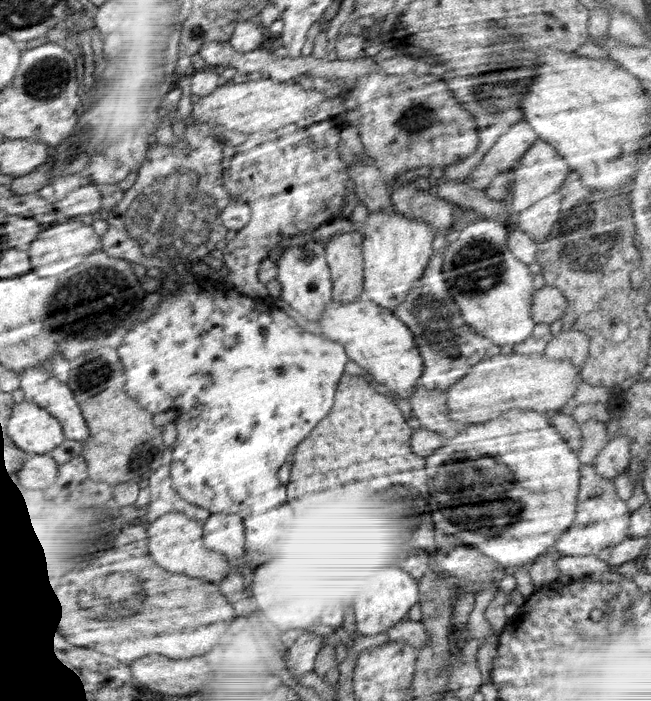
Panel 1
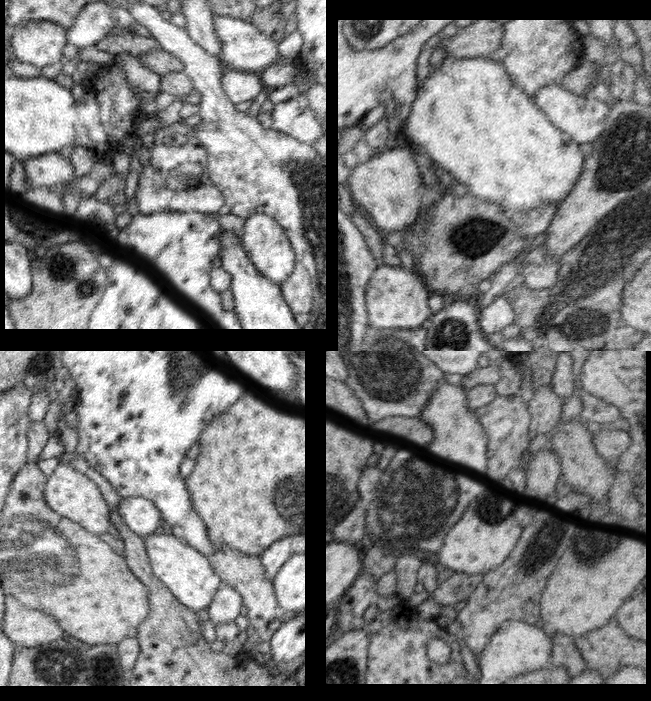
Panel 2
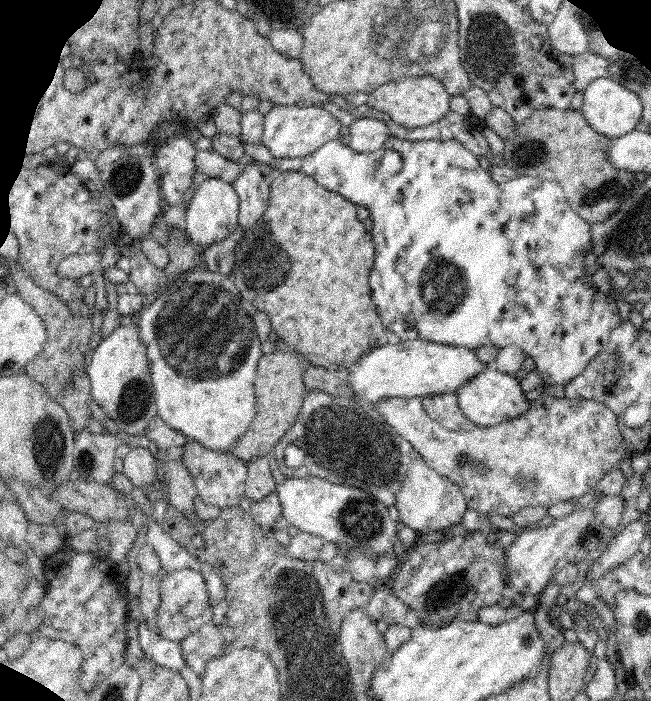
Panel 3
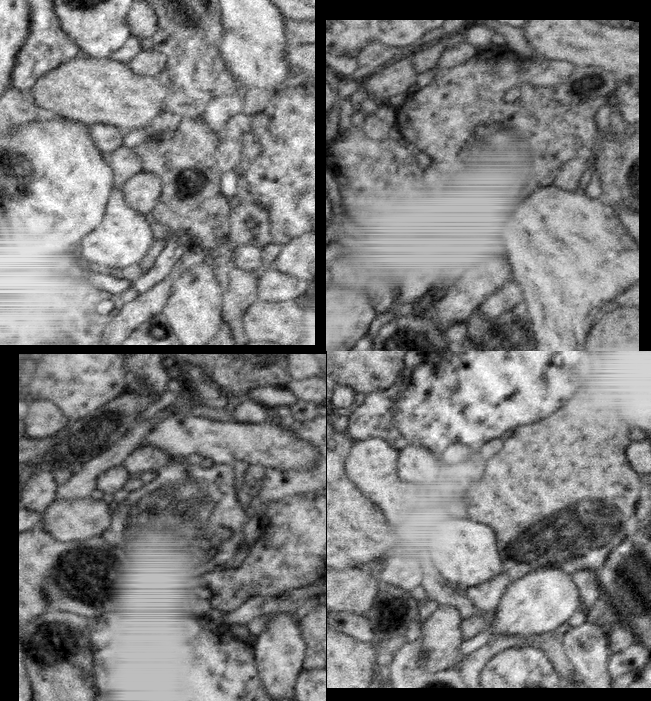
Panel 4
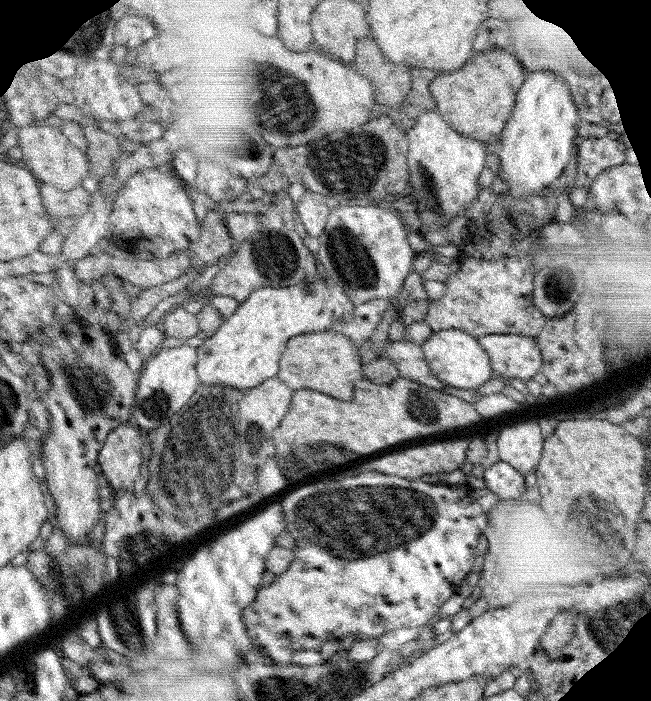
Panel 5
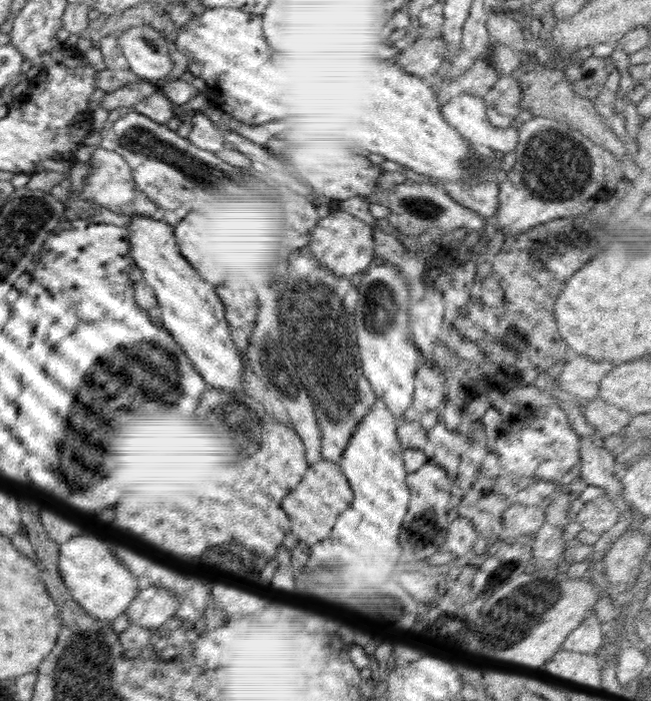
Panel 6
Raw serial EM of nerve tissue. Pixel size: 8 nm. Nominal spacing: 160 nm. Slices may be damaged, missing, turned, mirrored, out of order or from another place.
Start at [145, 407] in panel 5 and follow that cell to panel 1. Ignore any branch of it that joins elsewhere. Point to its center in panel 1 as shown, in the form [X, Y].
[494, 291]

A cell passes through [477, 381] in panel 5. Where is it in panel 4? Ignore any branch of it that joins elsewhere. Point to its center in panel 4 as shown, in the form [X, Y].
[540, 602]

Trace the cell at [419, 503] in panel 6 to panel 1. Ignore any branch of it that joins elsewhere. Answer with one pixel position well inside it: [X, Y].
[573, 345]

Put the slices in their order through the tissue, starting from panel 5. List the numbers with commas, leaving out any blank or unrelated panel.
5, 6, 2, 3, 1, 4

